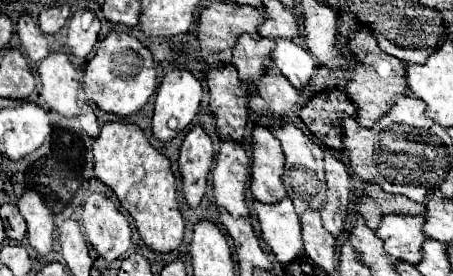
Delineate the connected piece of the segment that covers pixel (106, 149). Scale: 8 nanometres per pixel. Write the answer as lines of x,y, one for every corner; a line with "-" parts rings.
109,121
101,127
101,133
93,143
93,155
97,179
117,193
123,207
135,219
141,239
161,253
177,249
183,239
183,215
179,211
175,187
177,181
171,171
171,161
149,143
145,131
135,123

